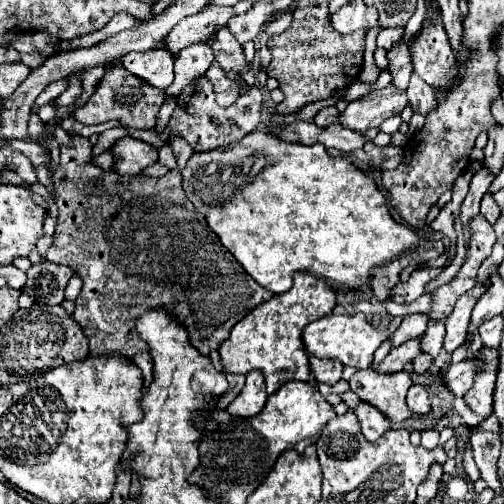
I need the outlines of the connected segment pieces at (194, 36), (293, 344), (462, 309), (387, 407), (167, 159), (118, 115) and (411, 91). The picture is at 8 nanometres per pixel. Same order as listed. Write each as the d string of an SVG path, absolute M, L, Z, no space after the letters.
M205 6L197 16L189 16L181 20L181 24L173 26L173 30L157 44L159 48L169 50L173 56L179 56L179 52L191 44L205 42L219 24L227 24L231 18L231 8L219 8L219 6Z
M295 272L295 282L289 292L273 296L271 300L251 310L241 322L237 322L229 338L223 340L219 348L223 370L229 374L247 374L249 370L251 372L247 374L247 382L241 394L227 406L227 412L233 416L251 418L263 410L267 402L267 392L273 394L291 380L307 382L311 370L309 370L309 356L303 348L301 332L309 322L315 322L331 314L333 308L335 308L335 292L323 278L317 278L307 272Z
M475 286L471 288L465 296L461 296L455 304L455 310L453 310L453 316L447 320L445 324L445 340L443 340L443 348L451 354L455 348L459 348L463 342L465 342L465 336L467 336L467 326L469 326L469 320L471 320L471 312L473 312L473 306L477 304L479 296L485 292L483 286Z
M367 368L357 370L349 380L349 388L361 398L361 402L367 402L381 410L381 414L391 424L399 424L413 416L405 404L405 392L409 390L409 386L411 376L405 370L393 376L379 376L371 368Z
M163 145L157 148L158 162L167 166L171 171L177 169L176 158L170 145Z
M113 68L113 72L105 74L105 80L101 82L101 88L91 96L91 100L85 104L85 108L79 108L75 114L75 120L81 124L103 124L107 120L119 120L131 128L143 128L151 130L155 126L155 116L163 104L163 92L157 92L157 88L149 88L143 80L137 80L131 72L125 72L125 68Z
M415 74L411 76L407 96L409 96L409 104L411 104L413 112L419 112L423 116L427 116L439 104L439 100L435 96L435 90L429 84L425 84L421 78L417 78Z

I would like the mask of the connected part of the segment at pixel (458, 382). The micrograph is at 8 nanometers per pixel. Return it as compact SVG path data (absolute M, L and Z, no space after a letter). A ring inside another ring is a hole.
M465 360L457 364L449 364L443 370L443 384L449 388L449 392L457 398L463 398L463 394L471 388L473 376L477 376L477 360Z

